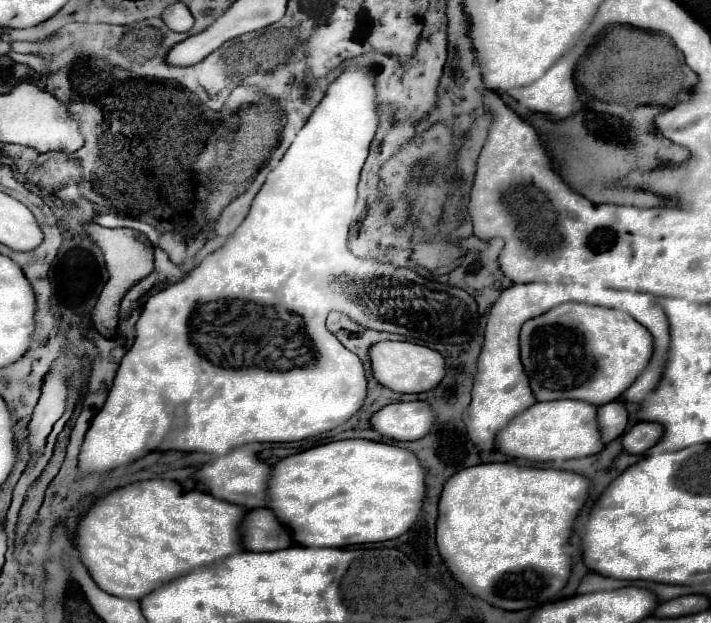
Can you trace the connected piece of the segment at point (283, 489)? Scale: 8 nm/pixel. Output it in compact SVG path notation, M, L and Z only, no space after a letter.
M367 439L331 441L289 455L273 465L269 509L289 529L291 539L301 547L351 547L387 541L407 533L415 523L425 497L423 477L425 473L421 463L407 449Z

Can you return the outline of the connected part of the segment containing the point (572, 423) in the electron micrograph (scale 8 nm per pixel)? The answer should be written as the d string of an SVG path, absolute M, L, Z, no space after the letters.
M573 399L557 403L535 403L529 411L511 419L495 439L495 449L513 459L525 461L565 461L575 457L589 457L603 449L601 433L597 427L597 407Z

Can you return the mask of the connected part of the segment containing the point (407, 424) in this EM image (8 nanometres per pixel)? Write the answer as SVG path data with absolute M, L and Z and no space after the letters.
M425 401L391 403L379 409L369 419L371 429L395 441L417 441L435 425L435 415Z

